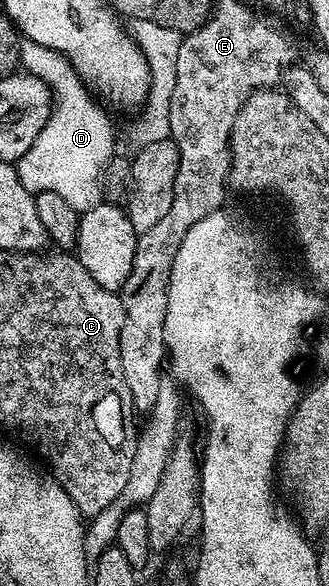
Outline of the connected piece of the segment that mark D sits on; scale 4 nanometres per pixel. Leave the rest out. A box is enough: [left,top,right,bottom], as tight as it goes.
[16,40,114,213]

